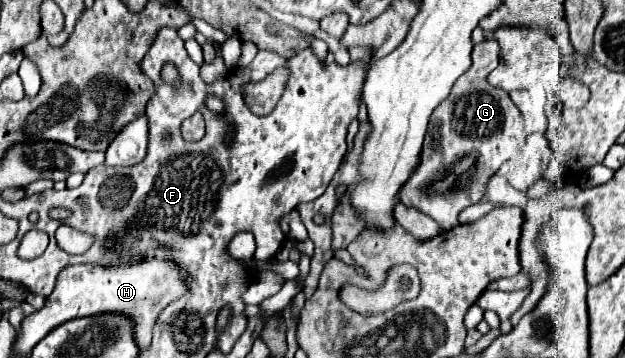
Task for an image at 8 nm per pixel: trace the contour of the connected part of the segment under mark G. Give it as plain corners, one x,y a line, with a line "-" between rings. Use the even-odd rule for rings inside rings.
484,40
476,44
472,50
472,66
456,80
450,96
432,112
422,146
422,164
400,192
400,200
406,206
424,210
424,214
434,218
444,230
458,224
458,214
462,208
480,200
480,190
484,184
504,162
516,156
522,144
524,118
520,110
512,104
504,90
486,82
486,76
496,66
496,42

